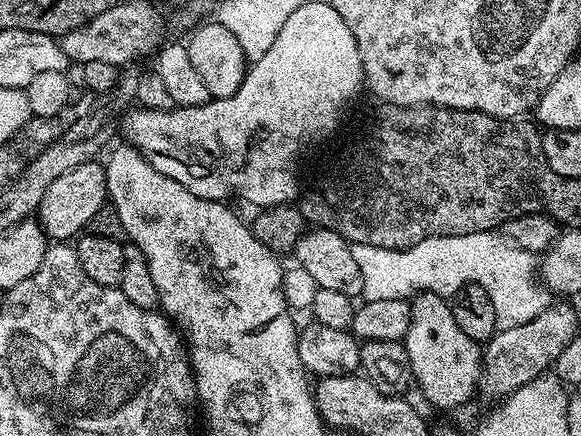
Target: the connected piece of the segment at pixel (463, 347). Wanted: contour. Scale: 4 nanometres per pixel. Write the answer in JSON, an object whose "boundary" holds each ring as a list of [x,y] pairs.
{"boundary":[[[423,291],[410,303],[410,324],[405,337],[408,361],[412,361],[414,383],[424,393],[426,403],[434,407],[462,407],[476,395],[476,381],[482,377],[479,344],[473,343],[456,325],[449,302],[441,295]]]}

